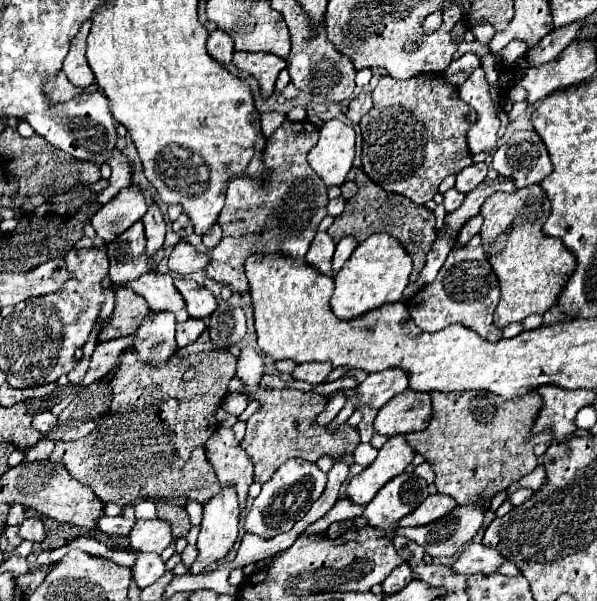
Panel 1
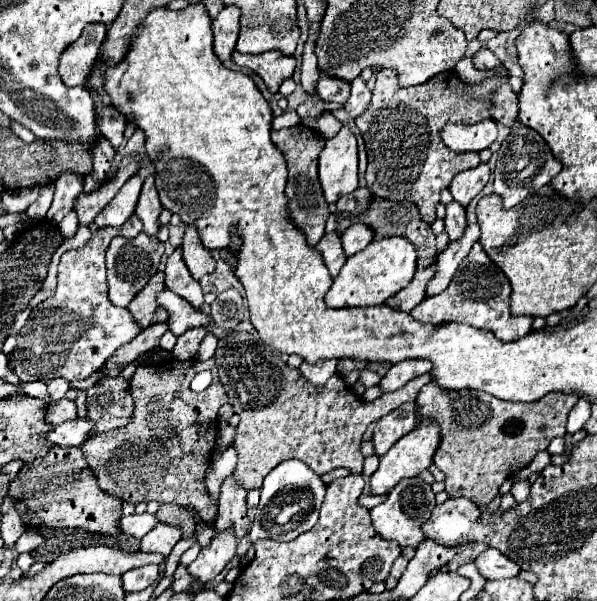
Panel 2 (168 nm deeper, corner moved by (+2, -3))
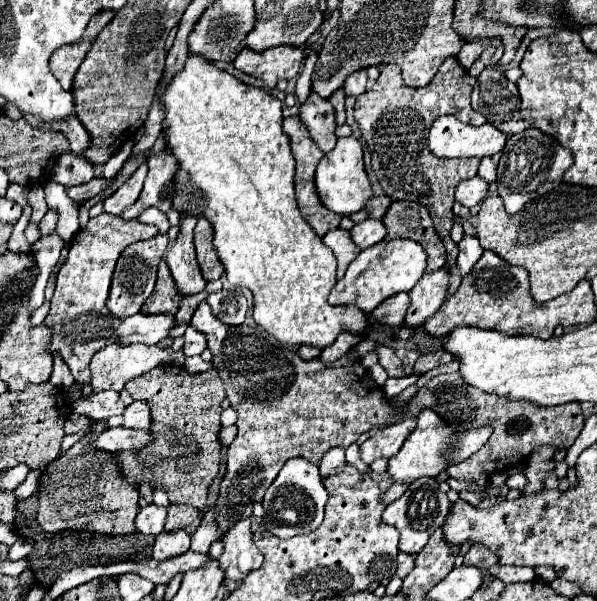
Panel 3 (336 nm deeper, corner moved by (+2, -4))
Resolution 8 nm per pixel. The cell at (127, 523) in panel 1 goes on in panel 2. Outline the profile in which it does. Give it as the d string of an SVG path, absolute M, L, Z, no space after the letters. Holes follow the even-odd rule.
M132 514L132 516L122 516L120 518L120 532L128 534L128 536L144 536L146 532L150 532L152 524L156 524L158 520L150 514Z

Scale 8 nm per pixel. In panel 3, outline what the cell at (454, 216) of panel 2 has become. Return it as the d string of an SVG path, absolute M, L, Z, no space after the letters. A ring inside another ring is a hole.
M468 235L462 237L462 241L458 243L458 247L460 247L460 253L458 253L458 271L460 271L460 277L464 279L472 271L474 263L482 257L484 249L480 247L480 243L478 243L476 237L468 237Z

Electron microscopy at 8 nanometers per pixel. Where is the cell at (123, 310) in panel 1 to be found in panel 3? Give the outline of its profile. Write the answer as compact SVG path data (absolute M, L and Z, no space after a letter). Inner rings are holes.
M160 261L158 265L158 281L154 287L154 293L146 299L142 313L168 313L174 315L180 307L182 293L178 293L174 277L166 265L166 261Z

